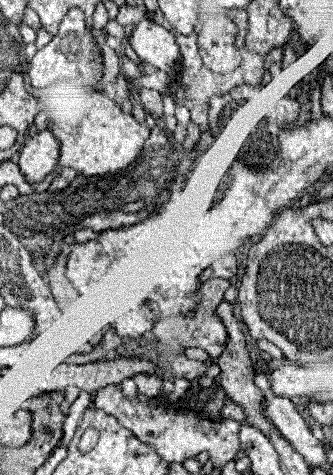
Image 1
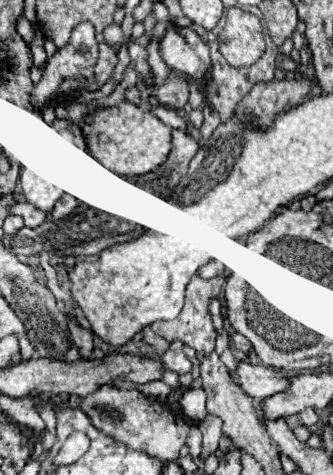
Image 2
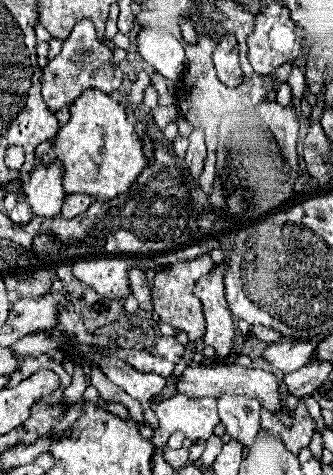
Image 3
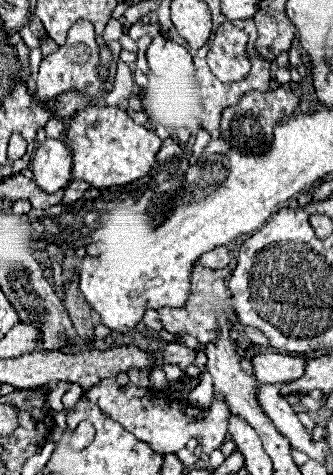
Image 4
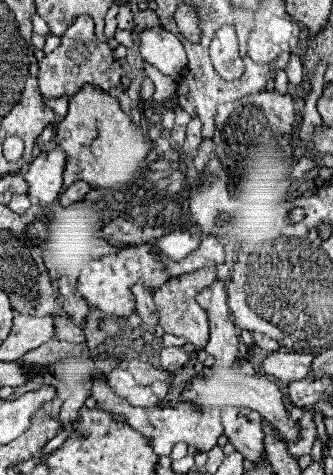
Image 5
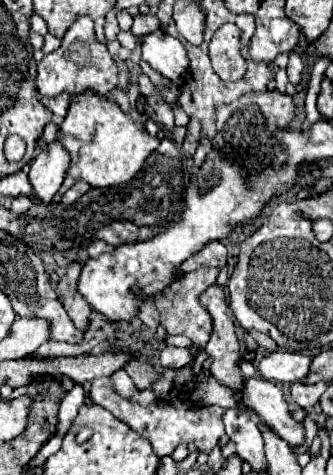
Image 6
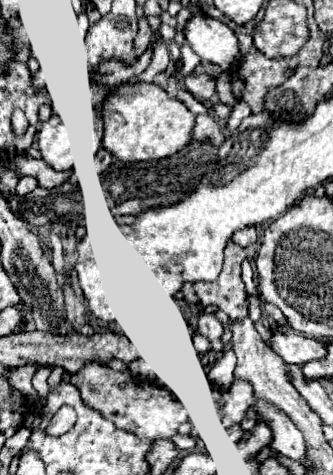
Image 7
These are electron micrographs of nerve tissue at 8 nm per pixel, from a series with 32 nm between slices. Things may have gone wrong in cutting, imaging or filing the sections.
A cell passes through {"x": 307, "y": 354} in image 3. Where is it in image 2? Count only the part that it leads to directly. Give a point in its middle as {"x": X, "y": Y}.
{"x": 259, "y": 382}

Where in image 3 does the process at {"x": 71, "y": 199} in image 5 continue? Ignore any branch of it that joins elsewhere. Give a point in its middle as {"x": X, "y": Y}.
{"x": 75, "y": 205}

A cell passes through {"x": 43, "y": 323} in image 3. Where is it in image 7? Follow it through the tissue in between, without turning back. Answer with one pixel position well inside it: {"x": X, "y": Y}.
{"x": 8, "y": 321}

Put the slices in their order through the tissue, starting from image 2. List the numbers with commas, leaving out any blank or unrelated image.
2, 7, 4, 1, 6, 5, 3

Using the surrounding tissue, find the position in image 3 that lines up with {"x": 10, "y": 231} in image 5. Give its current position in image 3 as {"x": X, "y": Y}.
{"x": 13, "y": 244}

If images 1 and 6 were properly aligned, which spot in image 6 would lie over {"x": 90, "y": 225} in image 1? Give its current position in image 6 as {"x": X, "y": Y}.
{"x": 103, "y": 238}

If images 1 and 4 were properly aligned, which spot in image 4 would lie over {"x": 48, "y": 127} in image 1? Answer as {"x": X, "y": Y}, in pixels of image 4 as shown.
{"x": 58, "y": 137}

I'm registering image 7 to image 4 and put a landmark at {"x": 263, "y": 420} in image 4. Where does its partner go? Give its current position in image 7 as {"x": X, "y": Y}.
{"x": 292, "y": 396}

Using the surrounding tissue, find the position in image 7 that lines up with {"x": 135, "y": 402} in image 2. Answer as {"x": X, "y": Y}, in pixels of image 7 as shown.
{"x": 122, "y": 382}

